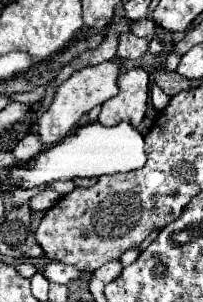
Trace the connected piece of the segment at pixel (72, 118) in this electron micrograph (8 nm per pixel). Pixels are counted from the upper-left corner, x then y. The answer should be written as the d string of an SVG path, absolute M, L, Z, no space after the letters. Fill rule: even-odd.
M102 62L98 66L82 68L82 70L74 72L68 80L64 80L56 88L52 104L44 110L44 114L36 122L40 142L44 146L52 146L52 144L60 142L72 128L76 128L80 124L78 120L82 120L82 116L86 116L94 106L104 104L108 98L116 96L116 92L118 92L118 86L116 86L118 74L120 74L120 64L118 62Z

